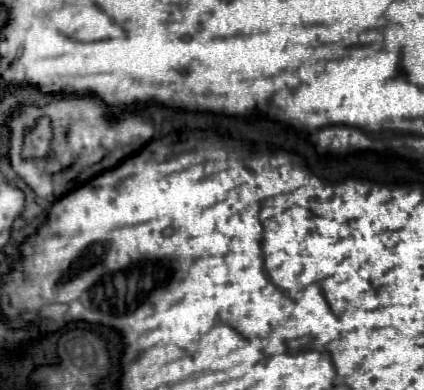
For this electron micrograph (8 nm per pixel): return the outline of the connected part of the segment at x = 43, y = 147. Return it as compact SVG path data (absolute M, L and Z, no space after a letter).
M40 117L36 125L26 129L24 133L22 157L24 159L46 157L50 153L50 141L52 141L52 123L48 117Z

